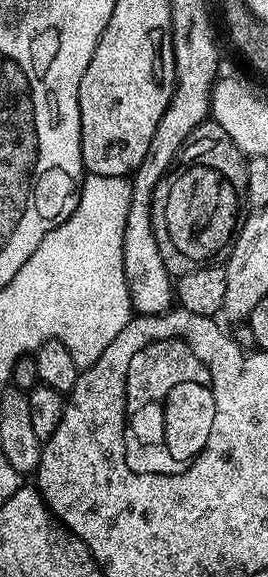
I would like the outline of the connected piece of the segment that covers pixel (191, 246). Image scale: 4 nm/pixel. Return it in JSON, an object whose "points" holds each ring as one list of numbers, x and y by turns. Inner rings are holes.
{"points":[[213,121,201,123,154,190,152,225,171,276,225,264,248,214,247,160]]}

